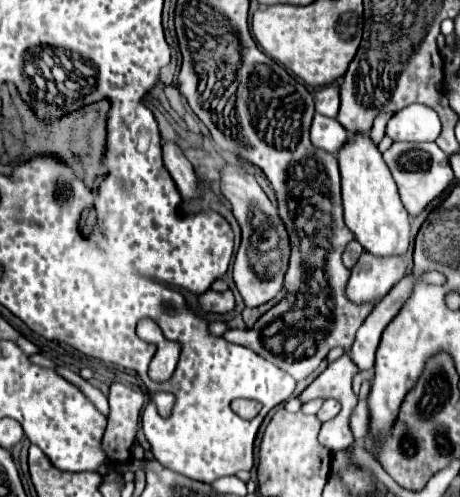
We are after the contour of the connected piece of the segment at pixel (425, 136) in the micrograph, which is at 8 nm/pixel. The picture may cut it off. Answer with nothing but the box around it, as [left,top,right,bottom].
[386,105,440,141]

